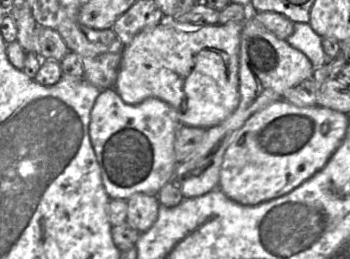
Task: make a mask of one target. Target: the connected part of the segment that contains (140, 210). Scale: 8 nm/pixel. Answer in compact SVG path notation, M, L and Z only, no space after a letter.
M136 193L127 201L127 222L138 232L150 229L157 220L160 203L156 195Z

